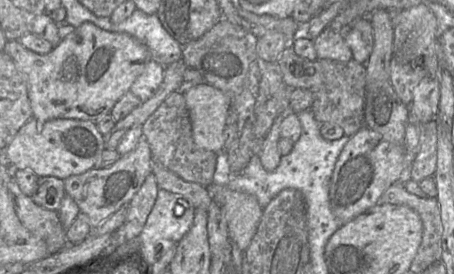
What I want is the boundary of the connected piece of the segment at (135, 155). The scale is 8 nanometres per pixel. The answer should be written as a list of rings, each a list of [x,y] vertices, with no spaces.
[[[142,136],[136,148],[107,168],[93,168],[82,174],[64,179],[66,194],[77,204],[91,226],[96,228],[124,204],[128,204],[140,189],[147,175],[152,172],[152,153],[147,140]]]

